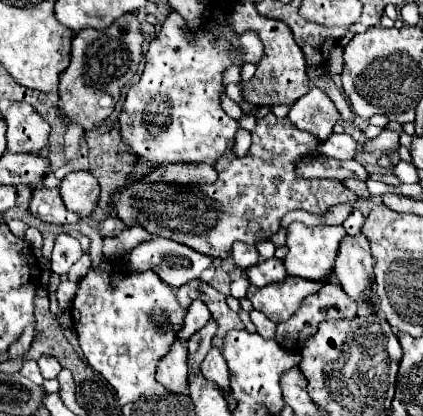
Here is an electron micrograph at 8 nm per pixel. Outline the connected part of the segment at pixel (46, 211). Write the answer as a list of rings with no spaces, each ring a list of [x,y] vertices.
[[[34,189],[30,199],[30,213],[54,225],[72,225],[80,221],[80,215],[64,207],[58,189]]]

